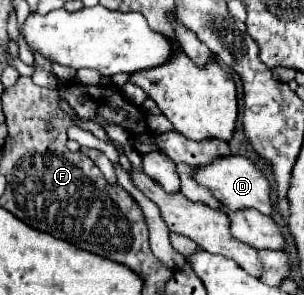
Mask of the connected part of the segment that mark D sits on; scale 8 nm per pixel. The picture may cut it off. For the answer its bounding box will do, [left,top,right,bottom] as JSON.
[194,155,274,217]

